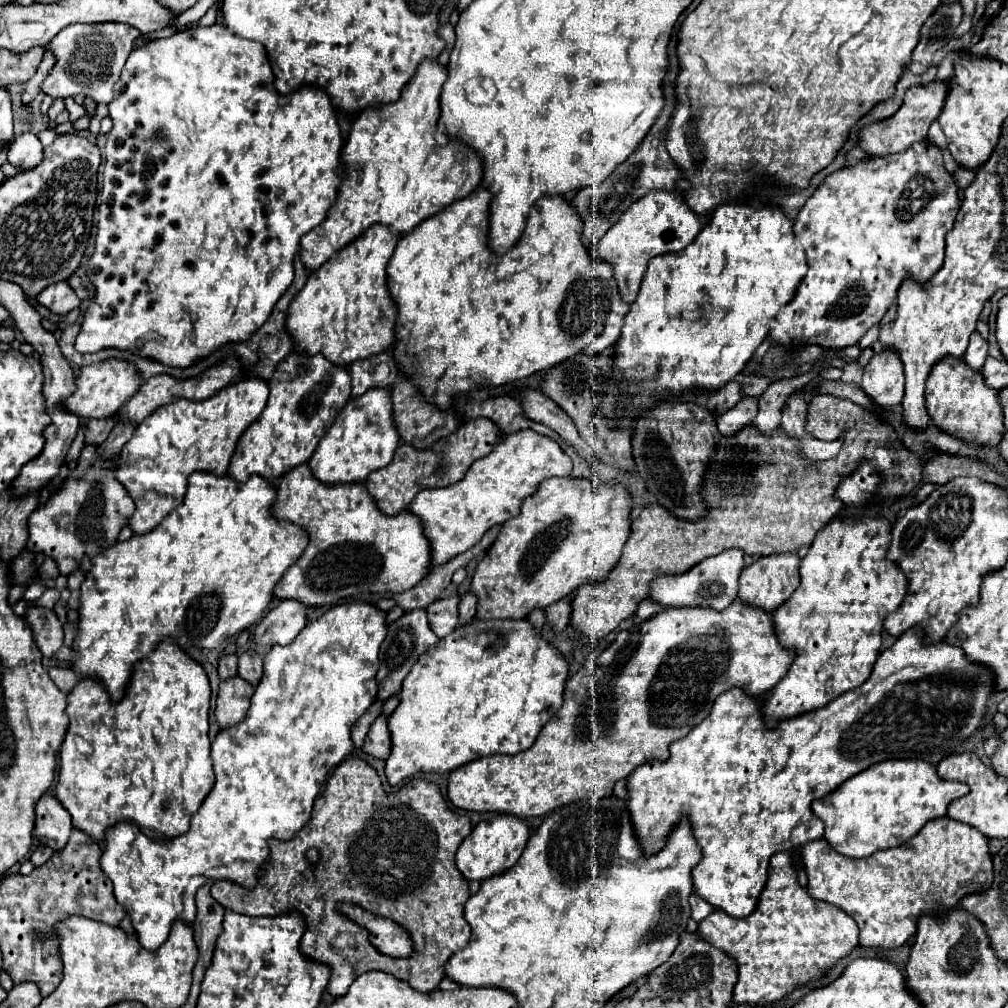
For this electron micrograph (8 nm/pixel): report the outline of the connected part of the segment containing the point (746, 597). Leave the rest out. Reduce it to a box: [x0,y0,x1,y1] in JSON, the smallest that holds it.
[738,553,800,611]

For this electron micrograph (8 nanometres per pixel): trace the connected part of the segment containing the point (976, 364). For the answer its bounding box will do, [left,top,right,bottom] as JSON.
[964,331,988,369]

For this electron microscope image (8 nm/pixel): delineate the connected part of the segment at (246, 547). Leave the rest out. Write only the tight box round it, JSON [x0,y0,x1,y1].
[74,471,310,699]

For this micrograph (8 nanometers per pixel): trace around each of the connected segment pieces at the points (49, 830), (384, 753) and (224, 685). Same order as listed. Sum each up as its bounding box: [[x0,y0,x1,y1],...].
[[34,795,72,851],[362,715,392,759],[216,675,254,729]]

